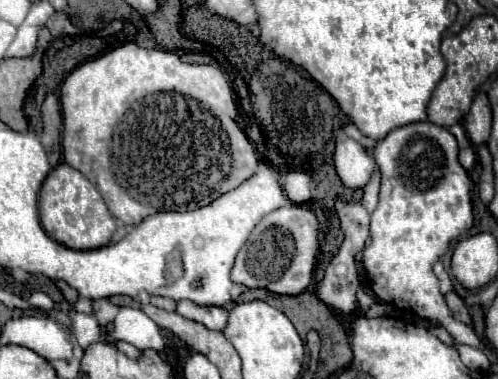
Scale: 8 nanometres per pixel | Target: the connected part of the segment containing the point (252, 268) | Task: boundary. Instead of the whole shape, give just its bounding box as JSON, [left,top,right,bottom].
[231,205,317,295]

